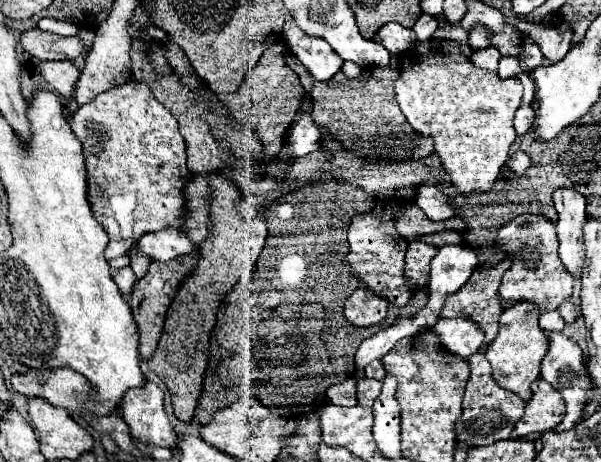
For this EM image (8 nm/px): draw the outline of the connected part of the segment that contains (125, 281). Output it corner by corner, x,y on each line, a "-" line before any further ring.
130,265
122,267
114,277
114,280
124,295
130,295
130,287
134,285
134,271
132,267

